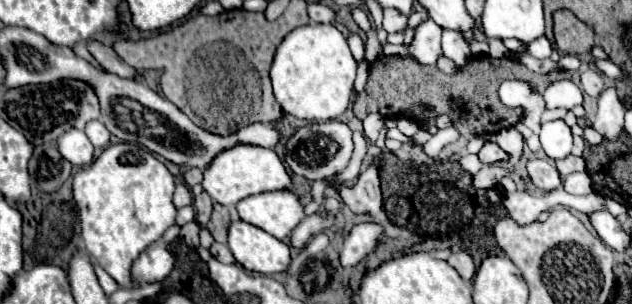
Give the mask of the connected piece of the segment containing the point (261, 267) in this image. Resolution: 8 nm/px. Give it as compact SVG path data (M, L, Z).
M233 220L229 226L229 248L235 260L249 272L279 274L291 262L287 244L243 220Z

